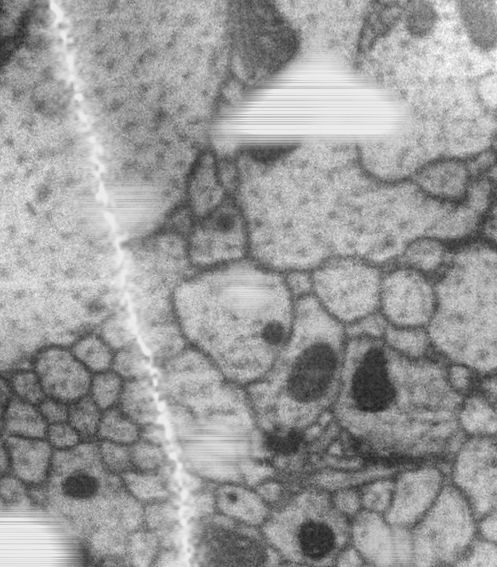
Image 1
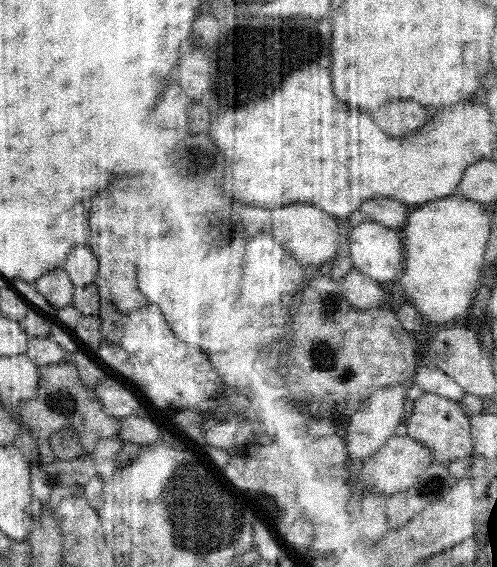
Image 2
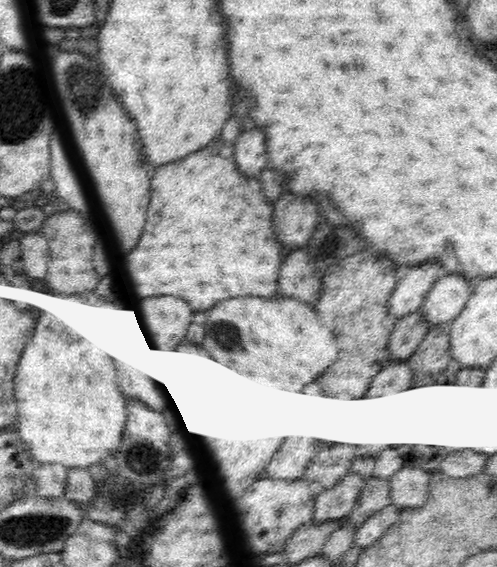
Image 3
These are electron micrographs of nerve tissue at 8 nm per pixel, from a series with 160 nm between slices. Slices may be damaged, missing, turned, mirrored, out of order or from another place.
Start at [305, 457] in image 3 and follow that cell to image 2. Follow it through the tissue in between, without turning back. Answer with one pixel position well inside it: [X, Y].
[177, 376]

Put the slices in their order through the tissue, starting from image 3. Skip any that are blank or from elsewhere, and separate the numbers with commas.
3, 1, 2

